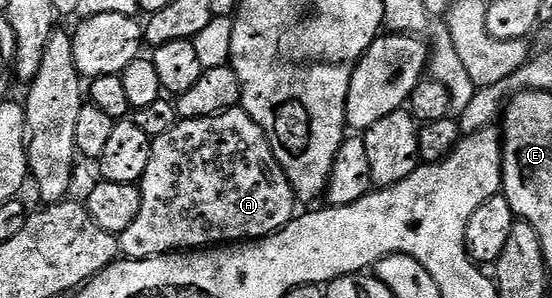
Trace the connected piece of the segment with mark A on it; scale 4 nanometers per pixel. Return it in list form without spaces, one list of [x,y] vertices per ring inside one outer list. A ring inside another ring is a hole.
[[[241,106],[212,117],[179,119],[177,125],[153,139],[152,157],[141,181],[142,200],[136,221],[118,236],[118,249],[128,259],[151,259],[157,255],[185,253],[219,245],[263,239],[287,227],[295,218],[294,190],[272,153],[272,145]]]

